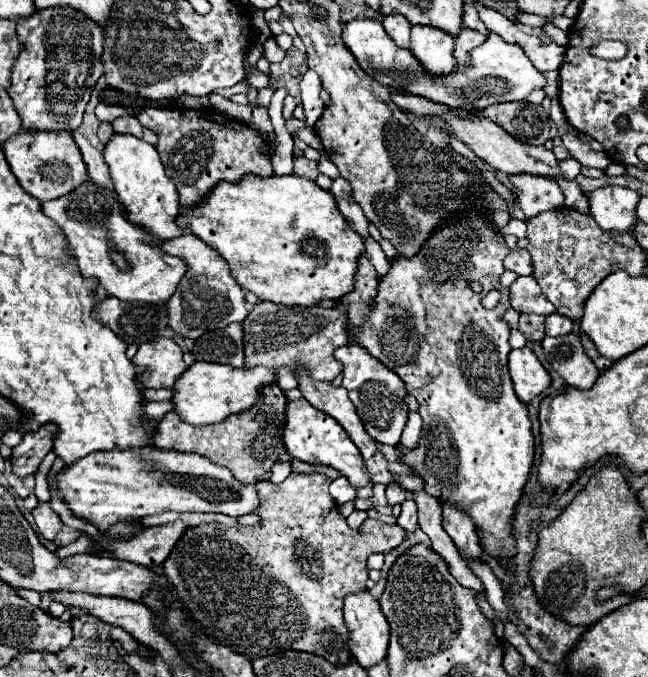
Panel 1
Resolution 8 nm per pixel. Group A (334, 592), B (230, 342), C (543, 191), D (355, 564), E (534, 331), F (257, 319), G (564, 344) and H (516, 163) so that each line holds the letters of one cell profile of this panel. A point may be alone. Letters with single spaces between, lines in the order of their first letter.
A D
B
C
E
F
G
H

